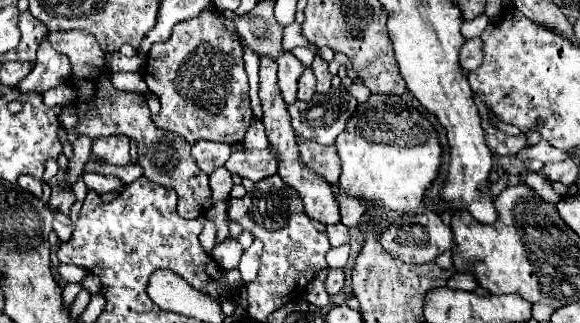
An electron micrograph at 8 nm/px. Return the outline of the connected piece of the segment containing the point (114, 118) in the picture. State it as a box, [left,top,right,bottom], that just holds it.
[48,30,212,218]

